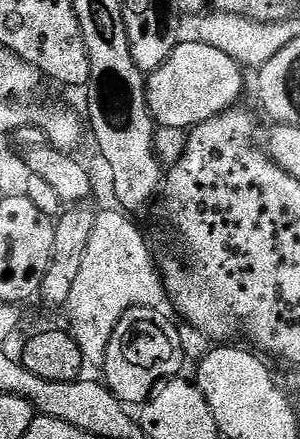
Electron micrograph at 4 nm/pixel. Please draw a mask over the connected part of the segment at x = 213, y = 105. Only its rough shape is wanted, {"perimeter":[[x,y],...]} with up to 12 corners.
{"perimeter":[[182,40],[147,77],[159,127],[189,130],[241,101],[243,67]]}

